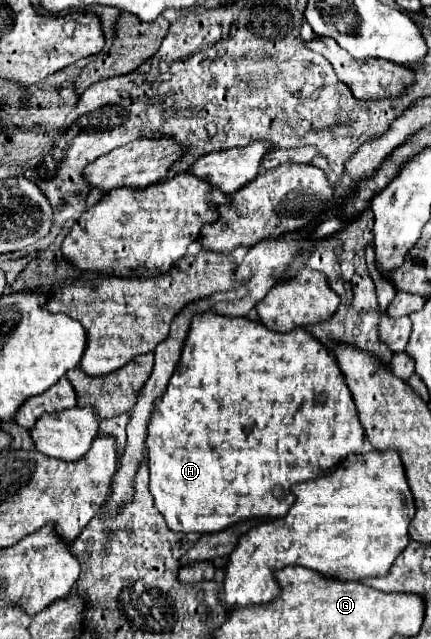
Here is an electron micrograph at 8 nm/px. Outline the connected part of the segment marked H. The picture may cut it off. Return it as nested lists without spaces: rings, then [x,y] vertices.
[[[212,312],[196,314],[192,318],[192,324],[190,324],[184,348],[182,348],[178,372],[180,374],[172,374],[168,388],[154,402],[154,410],[148,422],[148,438],[146,438],[150,492],[154,496],[156,508],[160,510],[168,526],[176,532],[202,532],[202,534],[220,532],[246,518],[258,518],[258,516],[280,518],[296,502],[296,496],[292,494],[294,484],[332,474],[340,466],[340,462],[346,460],[350,452],[360,452],[362,448],[364,428],[358,418],[358,410],[352,400],[352,394],[344,382],[344,374],[340,372],[336,358],[328,352],[328,348],[318,338],[314,338],[306,328],[294,328],[290,332],[274,332],[266,328],[260,320],[254,320],[248,316],[246,318],[226,318],[226,316],[212,314]]]

